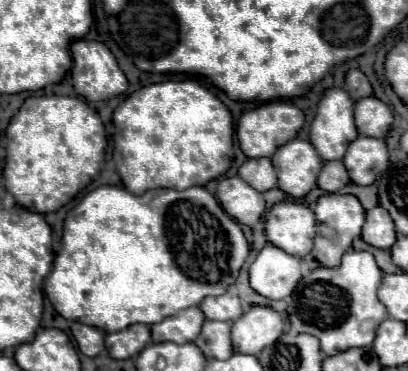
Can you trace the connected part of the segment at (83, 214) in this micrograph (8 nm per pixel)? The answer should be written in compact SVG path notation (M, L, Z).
M100 186L92 192L88 192L78 206L74 206L66 220L64 220L64 234L62 234L62 250L56 254L54 260L54 268L52 272L44 278L44 294L48 296L48 300L52 302L54 310L64 316L66 320L76 320L80 324L88 324L88 326L96 326L104 332L118 332L124 330L130 324L142 322L142 324L156 324L168 316L174 316L178 310L190 308L190 306L198 306L200 300L204 300L206 296L220 296L226 292L226 288L230 284L236 282L238 278L238 270L244 264L244 260L248 258L250 246L240 230L240 226L220 208L220 204L216 202L216 198L204 188L204 186L194 186L188 190L148 190L140 196L130 194L126 188L118 188L118 186Z

